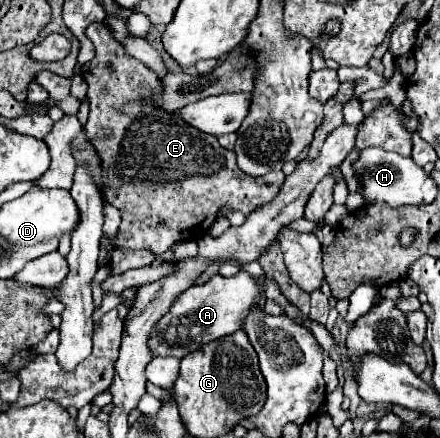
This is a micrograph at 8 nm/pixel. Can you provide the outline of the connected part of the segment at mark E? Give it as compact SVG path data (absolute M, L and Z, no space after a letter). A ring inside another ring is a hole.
M92 23L85 34L94 43L96 57L82 67L82 77L88 83L86 97L90 103L90 117L84 133L96 149L98 159L102 161L100 193L104 197L104 203L116 207L122 215L116 237L110 239L102 235L102 245L148 249L160 255L174 243L204 235L206 229L210 229L210 225L214 223L216 213L222 205L230 205L232 209L248 215L256 211L256 207L266 205L268 201L272 201L272 197L276 197L286 179L282 171L272 171L256 179L240 171L234 151L224 149L214 135L200 133L198 129L192 129L192 125L188 125L186 121L180 121L180 117L176 117L174 113L164 113L164 109L156 109L150 103L152 93L160 89L160 79L142 61L128 55L104 23Z

